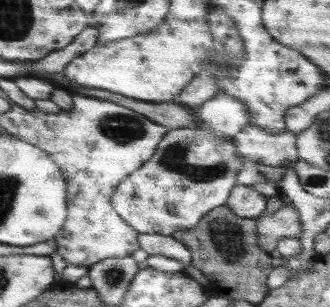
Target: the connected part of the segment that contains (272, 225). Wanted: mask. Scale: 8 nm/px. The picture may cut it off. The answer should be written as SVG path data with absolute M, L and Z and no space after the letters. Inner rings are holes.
M286 204L275 212L263 212L256 218L261 251L270 254L283 238L297 239L303 232L297 209Z

